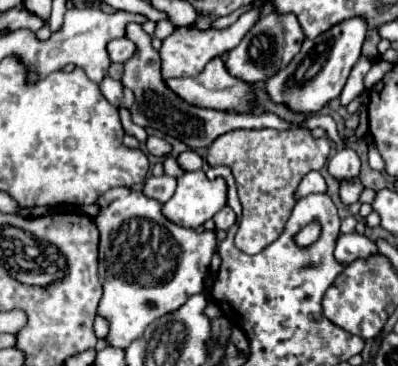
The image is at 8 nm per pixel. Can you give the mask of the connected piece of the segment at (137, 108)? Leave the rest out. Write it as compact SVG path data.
M129 24L127 26L127 38L137 44L135 56L125 64L125 74L123 74L123 86L131 88L135 94L135 104L131 106L131 116L137 126L143 128L155 128L161 130L181 142L185 142L191 150L197 148L207 148L217 136L239 130L239 128L275 128L275 130L289 130L293 124L289 124L285 118L277 114L235 114L235 112L219 112L219 110L207 110L199 106L191 106L183 102L163 80L161 76L161 62L159 62L159 52L151 46L151 38L143 32L141 24Z

